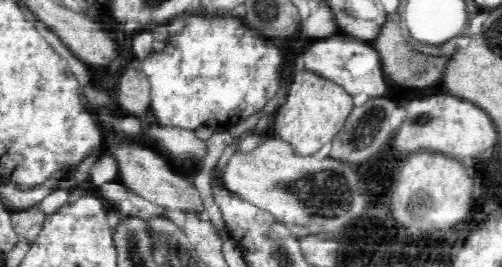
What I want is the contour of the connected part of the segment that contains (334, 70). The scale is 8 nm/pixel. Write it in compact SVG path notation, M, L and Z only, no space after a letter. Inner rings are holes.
M343 33L334 34L325 39L310 42L299 55L302 66L316 71L319 75L324 75L327 79L333 79L353 96L364 92L372 98L383 96L388 90L389 79L386 78L382 66L381 54L365 39L350 37Z

